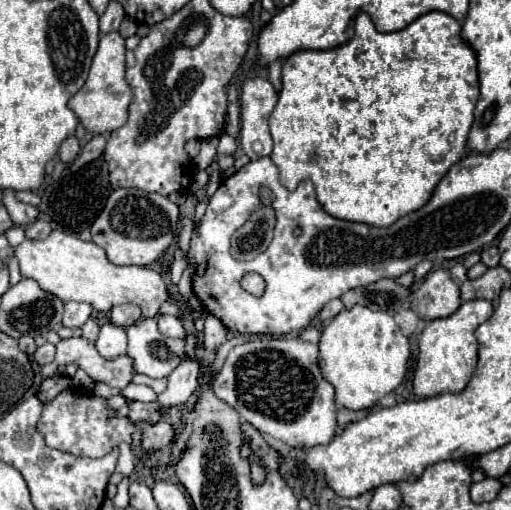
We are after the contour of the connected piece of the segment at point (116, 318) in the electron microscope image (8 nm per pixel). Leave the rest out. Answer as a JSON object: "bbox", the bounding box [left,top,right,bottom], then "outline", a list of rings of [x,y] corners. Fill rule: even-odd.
{"bbox":[110,303,142,327],"outline":[[[134,303],[114,305],[112,311],[110,311],[110,321],[112,321],[114,325],[118,325],[118,327],[130,327],[130,325],[134,325],[140,317],[142,317],[140,307],[134,305]]]}

